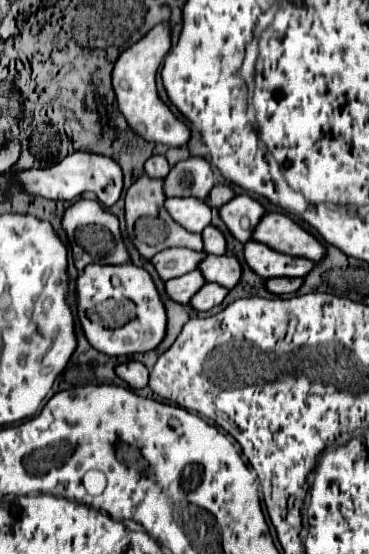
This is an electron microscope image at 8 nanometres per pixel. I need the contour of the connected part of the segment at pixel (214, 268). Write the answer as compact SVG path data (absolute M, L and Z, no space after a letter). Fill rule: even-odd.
M209 256L199 268L207 282L217 282L225 288L235 288L241 280L243 268L235 256Z

